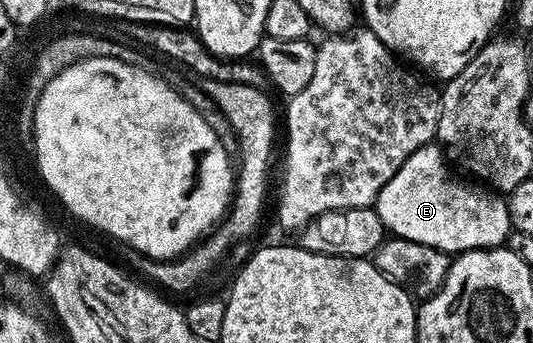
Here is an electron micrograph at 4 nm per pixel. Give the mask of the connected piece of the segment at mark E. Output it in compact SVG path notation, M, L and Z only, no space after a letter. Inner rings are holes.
M427 144L411 154L389 184L381 189L373 204L384 228L396 238L429 245L430 248L437 248L450 255L502 246L512 232L506 200L482 184L465 180L471 182L467 183L451 177L450 170L450 162L438 144Z

